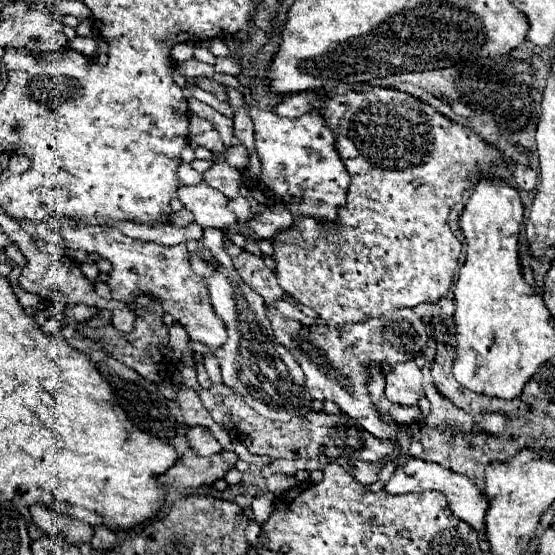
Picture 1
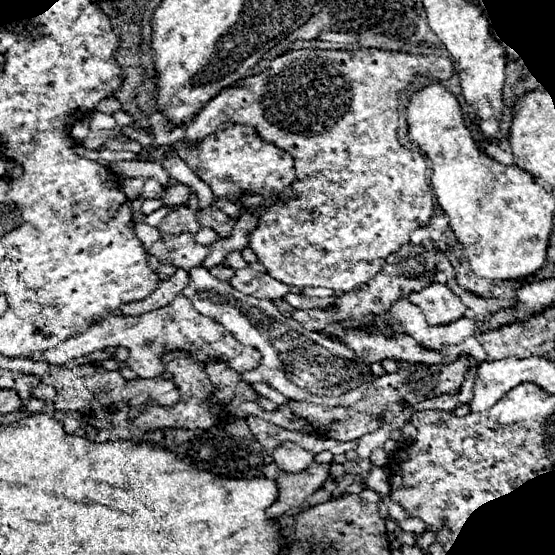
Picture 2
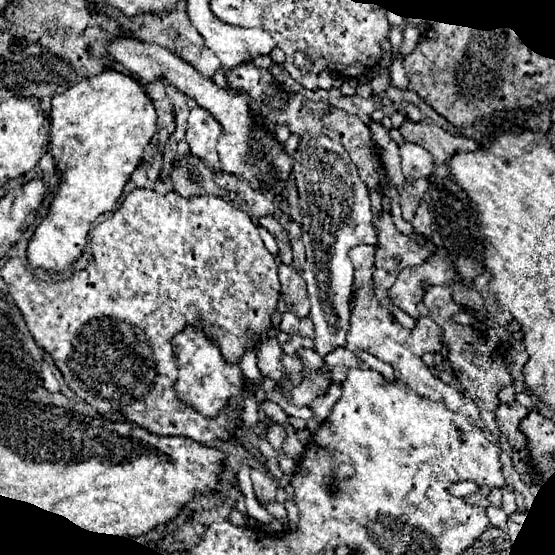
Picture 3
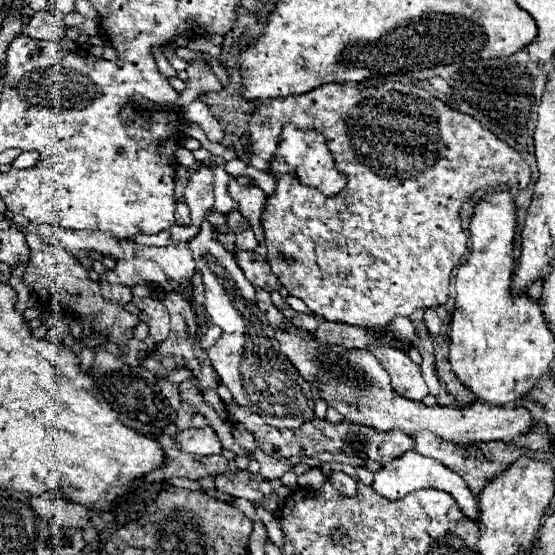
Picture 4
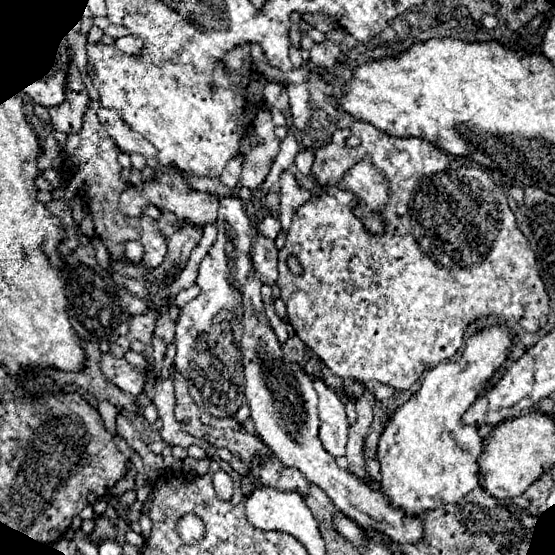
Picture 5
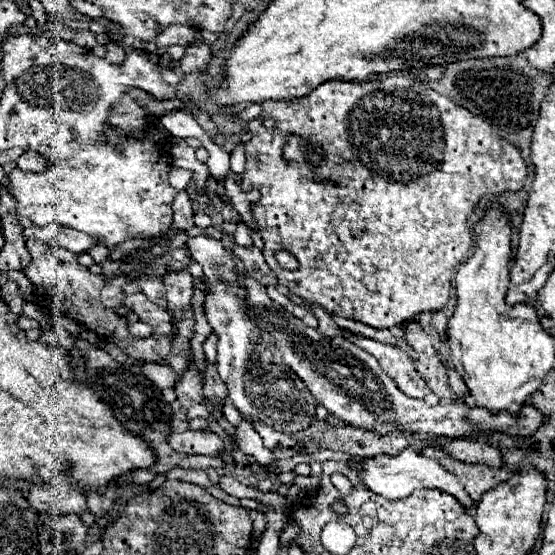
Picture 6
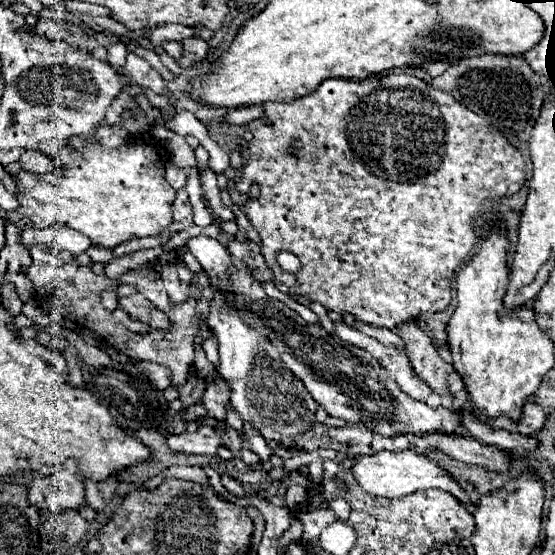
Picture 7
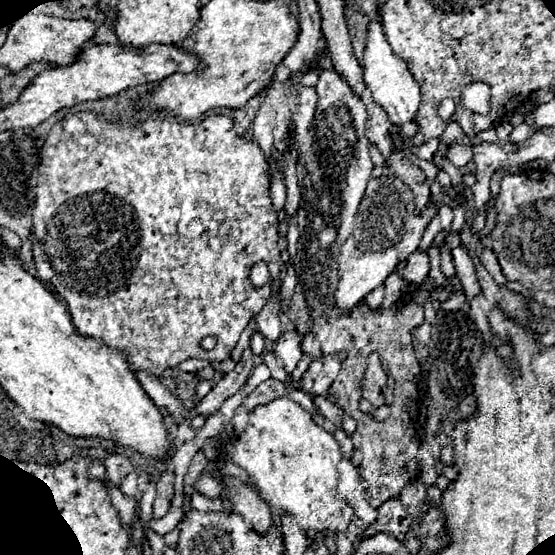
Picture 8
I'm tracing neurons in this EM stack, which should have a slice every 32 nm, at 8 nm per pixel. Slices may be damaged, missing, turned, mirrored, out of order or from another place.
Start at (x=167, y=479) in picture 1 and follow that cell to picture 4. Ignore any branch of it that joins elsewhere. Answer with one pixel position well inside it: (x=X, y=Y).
(x=178, y=463)

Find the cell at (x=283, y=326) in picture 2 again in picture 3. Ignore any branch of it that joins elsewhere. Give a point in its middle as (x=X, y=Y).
(x=337, y=214)

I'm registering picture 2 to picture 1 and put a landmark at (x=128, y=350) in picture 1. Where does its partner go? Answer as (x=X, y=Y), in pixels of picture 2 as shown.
(x=184, y=415)

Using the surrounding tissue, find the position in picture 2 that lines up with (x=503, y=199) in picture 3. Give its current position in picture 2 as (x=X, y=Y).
(x=208, y=506)

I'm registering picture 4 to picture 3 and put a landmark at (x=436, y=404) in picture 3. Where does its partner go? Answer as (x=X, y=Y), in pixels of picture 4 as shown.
(x=81, y=227)

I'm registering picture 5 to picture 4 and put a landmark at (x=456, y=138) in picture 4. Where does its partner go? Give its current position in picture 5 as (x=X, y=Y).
(x=503, y=255)

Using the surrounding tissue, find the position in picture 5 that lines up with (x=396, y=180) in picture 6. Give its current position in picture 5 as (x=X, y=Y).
(x=430, y=258)

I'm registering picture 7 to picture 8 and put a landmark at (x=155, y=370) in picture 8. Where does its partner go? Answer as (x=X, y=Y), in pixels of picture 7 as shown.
(x=257, y=125)

